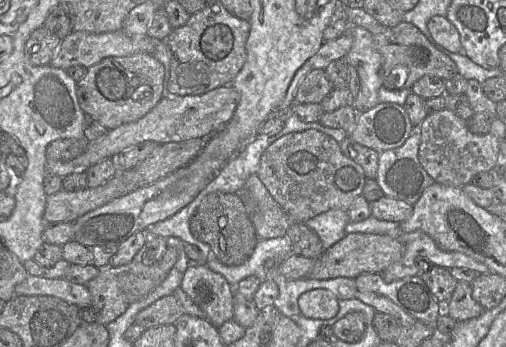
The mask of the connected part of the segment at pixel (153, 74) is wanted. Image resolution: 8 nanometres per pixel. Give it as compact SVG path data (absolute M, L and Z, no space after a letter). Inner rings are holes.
M135 53L135 54L129 55L129 56L107 57L107 58L103 59L102 61L100 61L99 63L87 68L87 72L84 75L84 77L77 82L76 94L77 94L79 105L81 107L81 109L85 112L85 114L90 115L92 118L97 120L100 124L102 124L106 129L108 129L108 130L115 129L124 123L130 123L130 122L141 119L149 111L151 111L158 104L158 102L163 98L163 96L164 96L164 66L153 55L147 54L147 53ZM140 85L149 86L152 89L152 94L148 95L148 97L147 96L137 96L137 100L134 100L132 98L132 94L136 90L136 88Z

